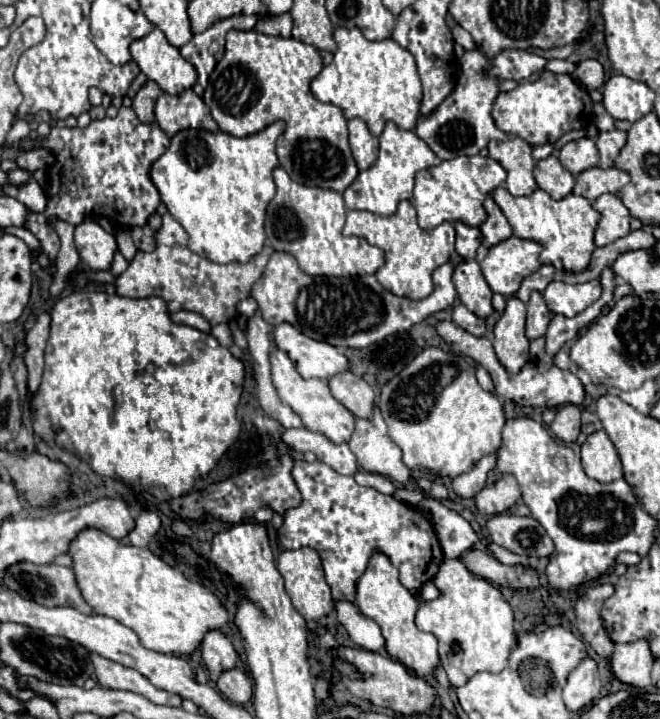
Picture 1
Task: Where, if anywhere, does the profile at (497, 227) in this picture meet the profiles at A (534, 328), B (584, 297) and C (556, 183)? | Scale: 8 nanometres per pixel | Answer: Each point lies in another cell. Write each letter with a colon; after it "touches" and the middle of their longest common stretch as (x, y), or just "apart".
A: apart
B: apart
C: apart

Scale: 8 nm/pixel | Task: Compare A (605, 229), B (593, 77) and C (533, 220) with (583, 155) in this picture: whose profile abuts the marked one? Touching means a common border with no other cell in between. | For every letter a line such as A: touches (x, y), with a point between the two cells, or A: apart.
A: apart
B: apart
C: apart

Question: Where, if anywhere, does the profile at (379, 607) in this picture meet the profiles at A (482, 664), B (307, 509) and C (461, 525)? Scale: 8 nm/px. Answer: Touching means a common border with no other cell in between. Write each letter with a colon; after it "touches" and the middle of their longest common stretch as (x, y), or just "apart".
A: touches (428, 632)
B: touches (392, 564)
C: apart

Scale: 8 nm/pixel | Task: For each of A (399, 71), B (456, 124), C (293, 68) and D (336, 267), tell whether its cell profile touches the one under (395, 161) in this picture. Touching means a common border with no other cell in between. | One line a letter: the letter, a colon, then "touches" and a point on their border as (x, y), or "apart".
A: touches (396, 126)
B: touches (427, 144)
C: touches (352, 182)
D: touches (344, 202)

